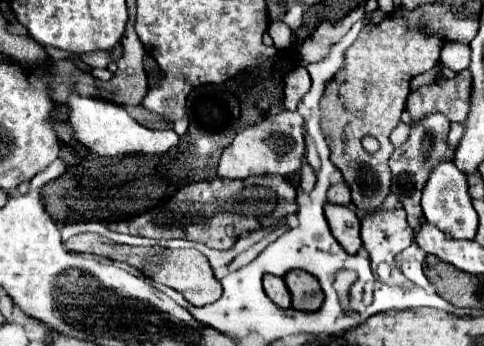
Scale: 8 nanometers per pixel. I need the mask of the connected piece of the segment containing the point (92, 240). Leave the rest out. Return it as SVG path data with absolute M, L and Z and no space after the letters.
M91 232L77 234L77 236L69 238L65 242L65 246L71 252L83 252L83 254L93 254L93 256L117 260L117 262L127 262L129 266L141 270L153 282L161 282L165 286L175 288L193 306L205 306L205 304L211 304L211 302L221 298L221 282L215 278L215 274L213 274L213 270L209 266L209 260L195 248L185 248L185 250L169 250L169 248L163 248L163 246L139 248L139 246L115 244L115 242L105 240L99 234L91 234Z

